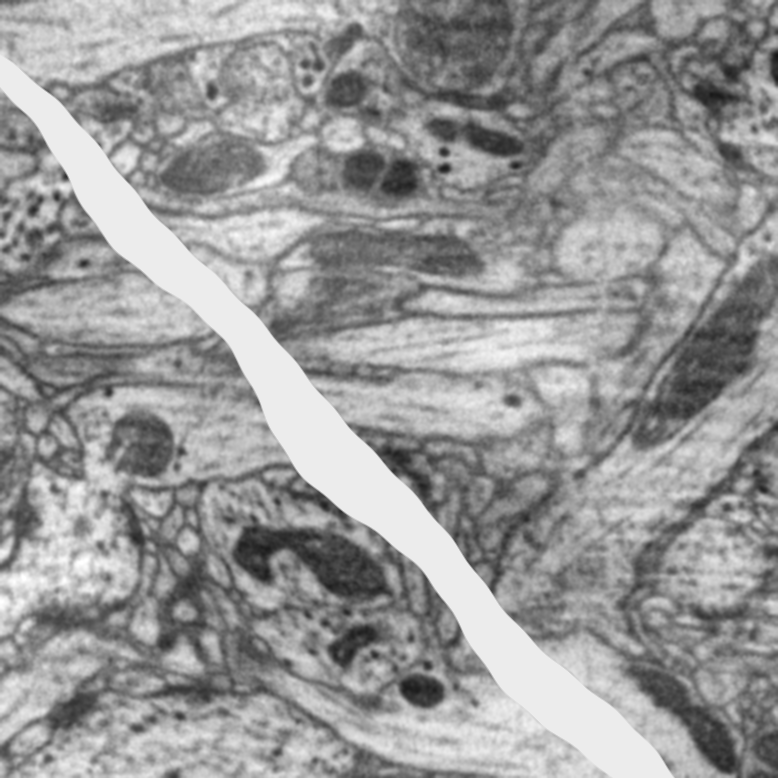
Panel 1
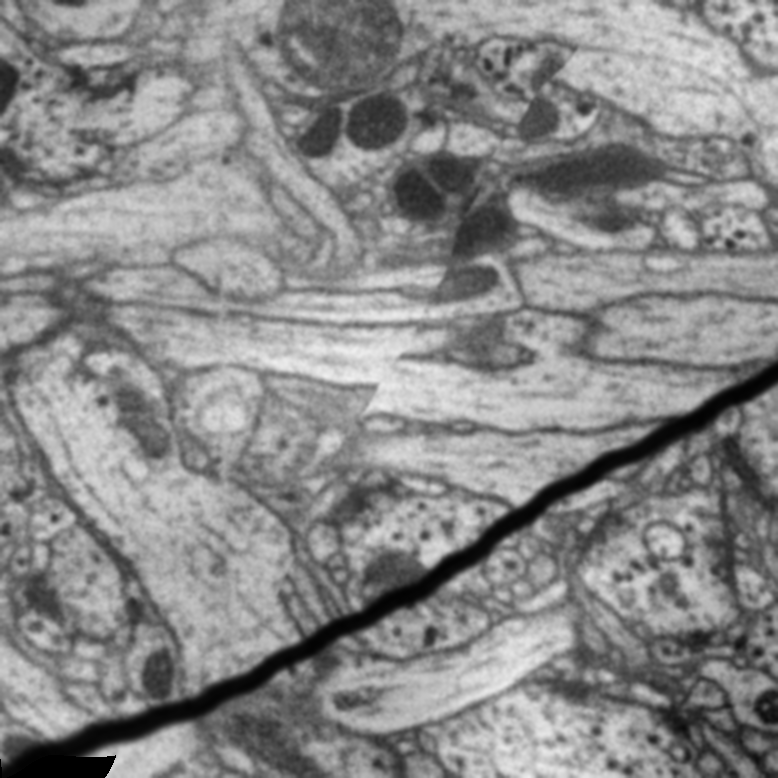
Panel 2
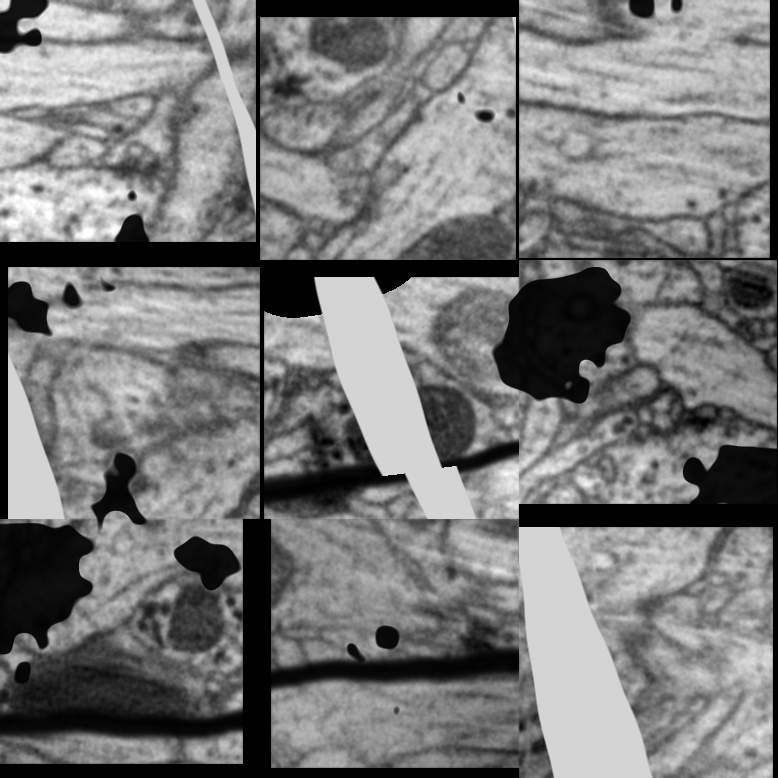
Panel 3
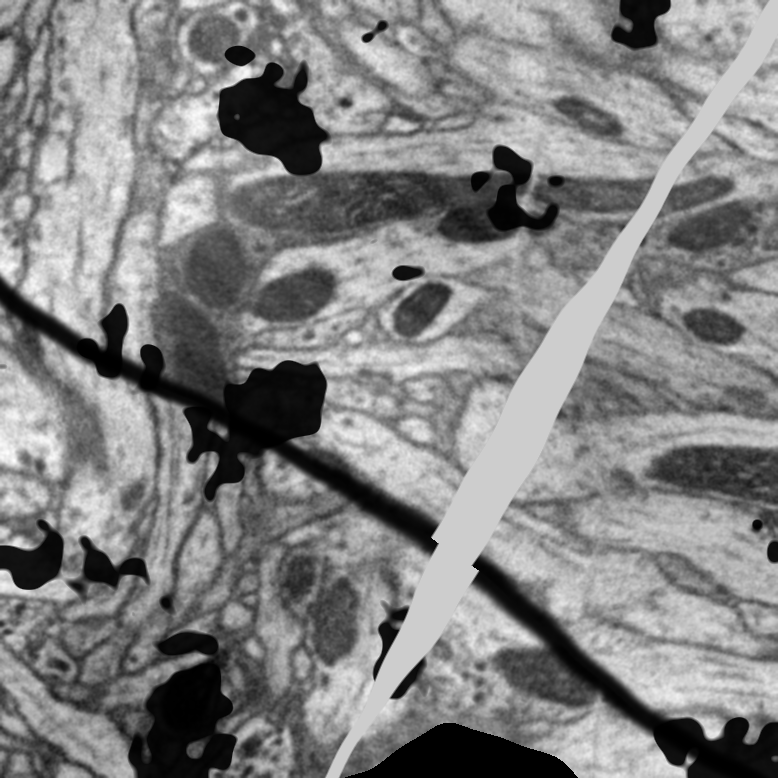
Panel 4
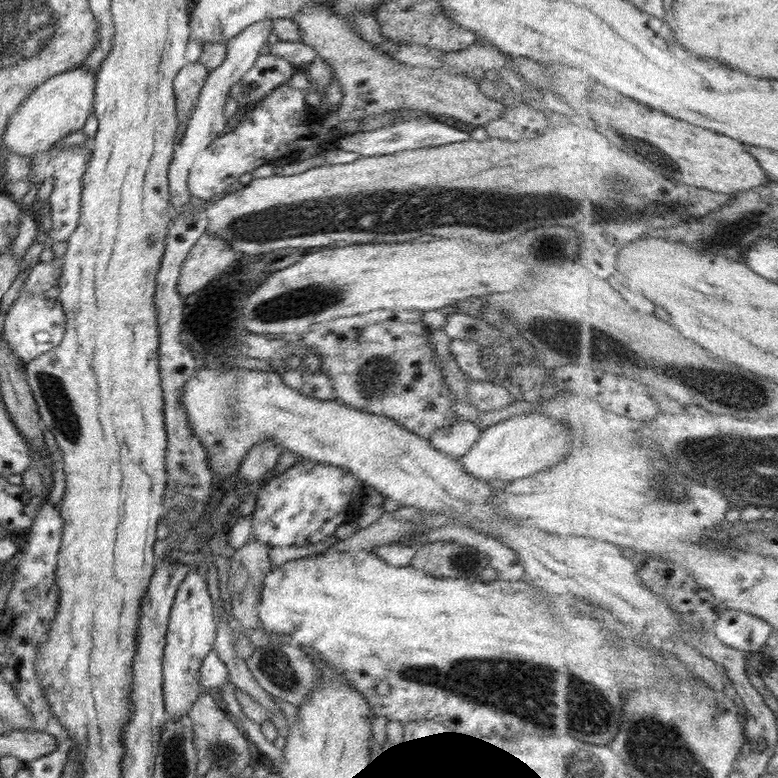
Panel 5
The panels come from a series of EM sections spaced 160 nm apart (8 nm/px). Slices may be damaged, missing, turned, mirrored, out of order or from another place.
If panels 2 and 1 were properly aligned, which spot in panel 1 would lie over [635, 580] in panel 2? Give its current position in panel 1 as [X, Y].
[110, 573]

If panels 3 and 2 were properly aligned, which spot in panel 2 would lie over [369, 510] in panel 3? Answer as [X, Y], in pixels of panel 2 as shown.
[397, 245]

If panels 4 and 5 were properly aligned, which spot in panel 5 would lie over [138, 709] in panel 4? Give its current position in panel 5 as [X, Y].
[136, 755]

